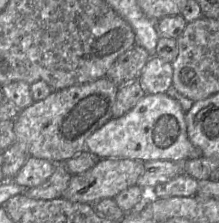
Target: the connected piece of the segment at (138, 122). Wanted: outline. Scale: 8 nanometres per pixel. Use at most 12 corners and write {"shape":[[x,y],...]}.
{"shape":[[167,93],[146,94],[86,140],[101,159],[202,156]]}

